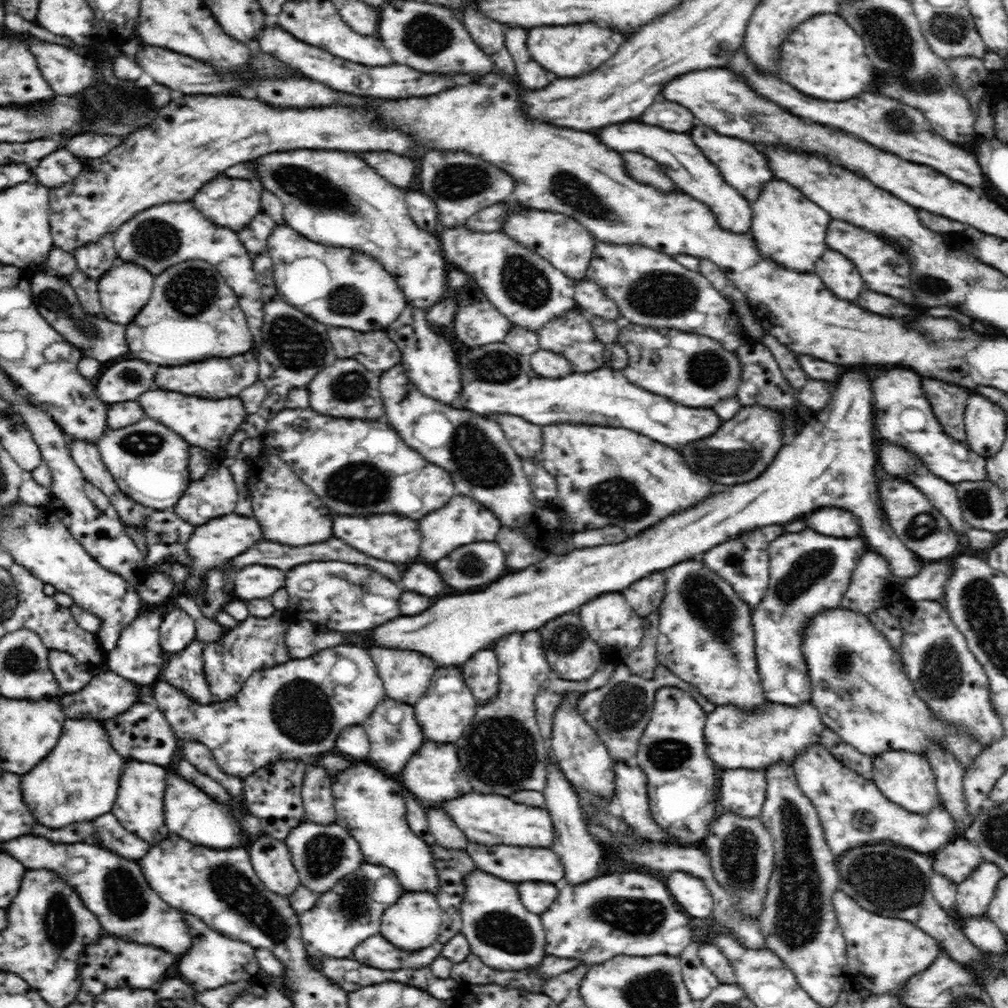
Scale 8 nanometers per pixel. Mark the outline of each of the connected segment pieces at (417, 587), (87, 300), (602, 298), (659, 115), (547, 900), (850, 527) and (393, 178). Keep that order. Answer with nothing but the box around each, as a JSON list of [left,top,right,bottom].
[[402,564,444,596],[56,269,101,316],[575,279,621,322],[640,102,692,132],[517,883,560,915],[804,508,861,539],[364,152,418,188]]

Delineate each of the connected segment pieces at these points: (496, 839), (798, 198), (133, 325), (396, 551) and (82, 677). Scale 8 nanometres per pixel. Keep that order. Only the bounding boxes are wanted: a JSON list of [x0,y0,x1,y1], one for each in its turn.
[[441,794,554,849],[751,178,833,273],[126,260,256,366],[332,512,420,564],[48,649,92,696]]

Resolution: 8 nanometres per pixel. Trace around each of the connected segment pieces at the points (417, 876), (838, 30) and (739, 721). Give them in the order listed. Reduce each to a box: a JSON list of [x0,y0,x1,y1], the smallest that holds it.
[[332,764,440,894],[780,14,874,102],[704,702,825,769]]

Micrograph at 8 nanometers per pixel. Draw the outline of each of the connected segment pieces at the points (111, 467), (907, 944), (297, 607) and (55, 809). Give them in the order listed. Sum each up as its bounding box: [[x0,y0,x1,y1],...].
[[96,418,191,511],[833,890,943,995],[284,560,402,632],[21,714,131,829]]

